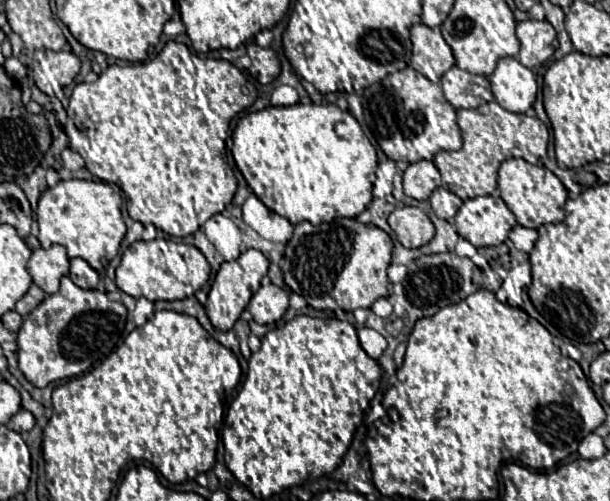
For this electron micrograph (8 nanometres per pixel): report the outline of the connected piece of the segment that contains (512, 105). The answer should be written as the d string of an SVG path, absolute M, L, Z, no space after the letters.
M503 57L489 77L489 83L497 103L511 113L525 113L535 103L535 75L515 57Z

